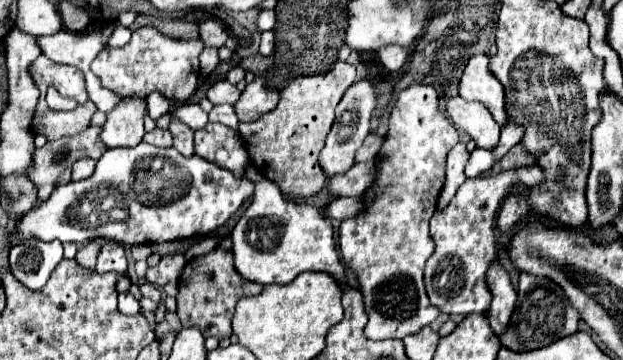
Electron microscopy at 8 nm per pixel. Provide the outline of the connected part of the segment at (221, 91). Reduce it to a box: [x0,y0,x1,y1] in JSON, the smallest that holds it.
[206,79,240,105]

